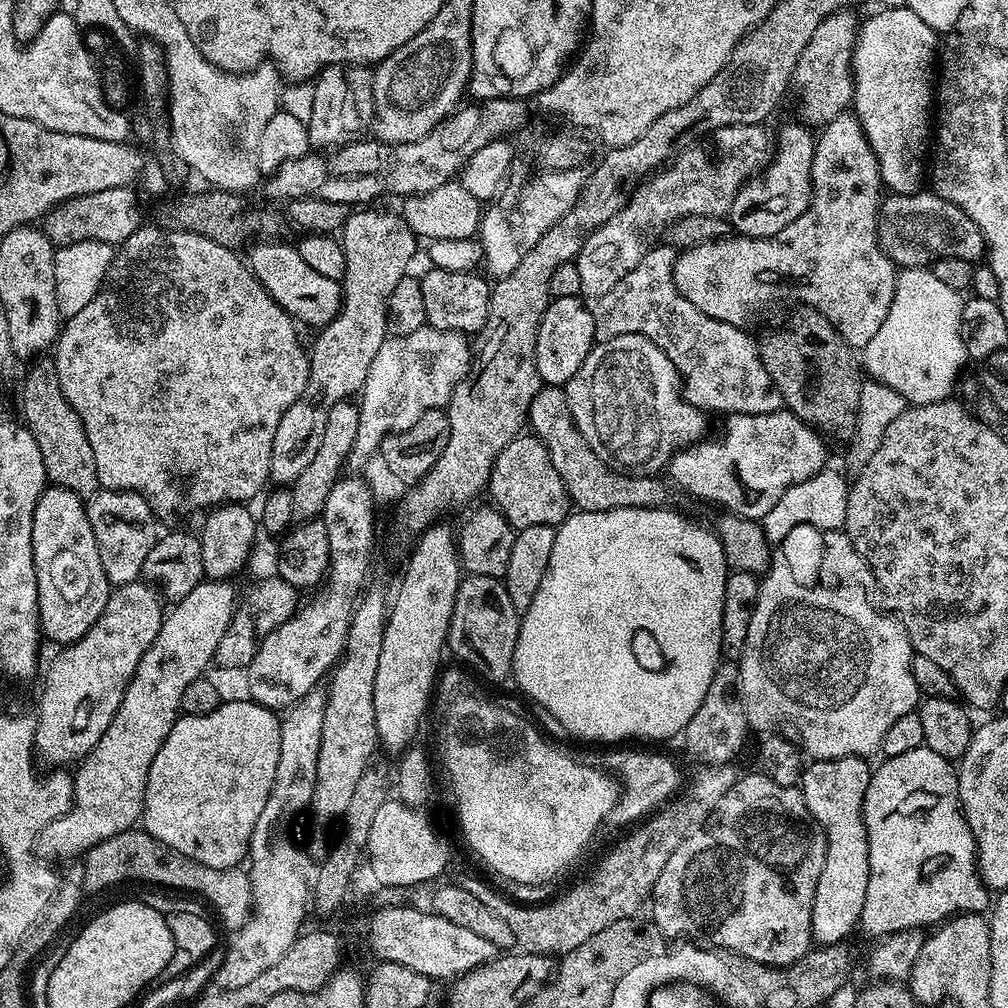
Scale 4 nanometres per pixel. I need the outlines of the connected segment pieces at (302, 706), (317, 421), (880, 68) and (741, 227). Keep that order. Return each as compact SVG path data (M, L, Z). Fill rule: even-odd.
M320 690L306 693L295 705L287 709L280 723L278 767L274 774L274 785L271 786L266 807L254 826L254 832L248 843L246 871L251 880L252 913L247 923L233 935L233 942L217 974L215 985L218 988L230 989L243 986L255 977L279 962L288 948L298 939L307 908L310 908L310 874L306 872L306 858L293 841L292 826L294 820L303 811L311 807L313 792L317 786L318 752L321 750L322 720L325 718L327 695Z
M364 206L359 210L349 211L347 218L344 219L344 226L339 233L338 239L340 245L344 248L346 254L346 274L342 281L342 299L340 302L340 313L333 318L329 324L324 325L315 333L316 341L313 342L312 348L310 344L310 355L308 357L308 381L302 390L302 394L293 402L282 414L282 422L278 422L278 430L274 430L274 446L270 450L270 466L268 467L268 478L273 485L290 486L298 478L298 474L302 474L302 470L306 470L306 466L310 466L310 462L314 459L314 453L318 451L318 445L322 443L322 433L326 430L326 417L330 415L330 410L340 400L347 400L355 397L361 391L366 382L366 374L370 374L370 362L374 362L378 350L382 346L382 342L388 339L390 333L388 330L388 299L394 290L394 286L398 286L398 282L402 282L404 276L409 275L412 259L416 256L416 244L418 237L404 225L403 219L399 215L396 216L392 212L379 212L376 206Z
M880 8L869 18L868 21L861 23L858 28L856 38L856 48L852 51L852 82L854 85L854 111L857 118L860 119L860 125L864 131L864 137L870 142L870 146L874 150L874 154L878 158L878 166L880 167L880 178L883 187L889 193L905 196L906 194L914 194L921 191L923 182L926 180L926 157L930 152L930 117L934 112L934 77L938 72L938 34L930 26L926 26L926 22L922 22L922 18L918 18L918 14L914 14L907 8Z
M803 123L788 124L778 132L778 147L767 168L740 187L730 206L727 219L741 236L773 236L778 230L790 226L798 214L812 201L812 159L816 149L816 136L811 127Z

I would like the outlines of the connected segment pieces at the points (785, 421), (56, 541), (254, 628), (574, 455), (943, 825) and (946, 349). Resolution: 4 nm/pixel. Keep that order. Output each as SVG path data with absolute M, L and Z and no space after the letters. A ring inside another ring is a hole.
M790 411L729 415L725 420L724 436L717 440L701 438L680 449L666 469L673 485L721 504L725 513L763 521L791 484L810 478L829 463L825 437Z
M48 486L36 504L32 531L34 570L38 578L40 631L57 646L74 643L106 610L113 585L102 570L98 542L90 526L85 501L76 492Z
M269 574L265 580L260 580L248 593L243 593L242 599L237 603L236 613L232 616L226 634L222 634L222 642L218 642L215 663L224 668L247 669L248 663L258 654L260 643L267 638L273 630L282 626L284 622L295 616L298 609L298 590L290 586L282 577Z
M544 386L530 402L527 427L531 435L539 438L558 470L558 478L568 491L568 499L581 512L605 512L615 508L663 508L669 503L669 485L656 476L629 474L612 467L589 440L581 434L570 414L570 402L563 387ZM668 487L668 488L667 488Z
M927 746L881 761L880 765L875 765L864 795L870 882L866 882L866 902L862 906L859 931L875 938L887 938L894 932L924 930L927 924L939 925L957 914L983 913L989 907L990 892L981 880L974 839L964 820L957 769L942 758L942 754L934 754Z
M931 267L900 268L890 314L886 314L878 334L862 350L863 371L876 382L896 390L912 406L949 399L956 375L970 360L960 337L963 305L961 293L934 278Z

